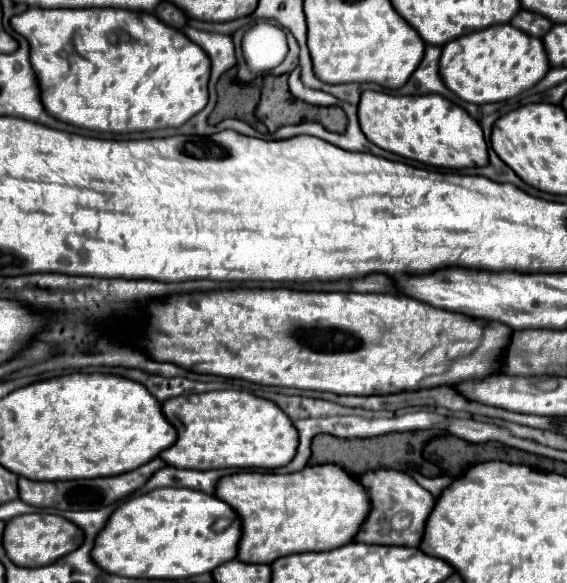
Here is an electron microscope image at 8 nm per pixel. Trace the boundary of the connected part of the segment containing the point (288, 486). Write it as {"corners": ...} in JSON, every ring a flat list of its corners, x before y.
{"corners":[[336,464,306,466,292,474,230,474,216,482,214,496,224,500,242,520,236,560,246,564,272,564,280,556,326,552,348,544,368,514,368,494,356,478]]}

